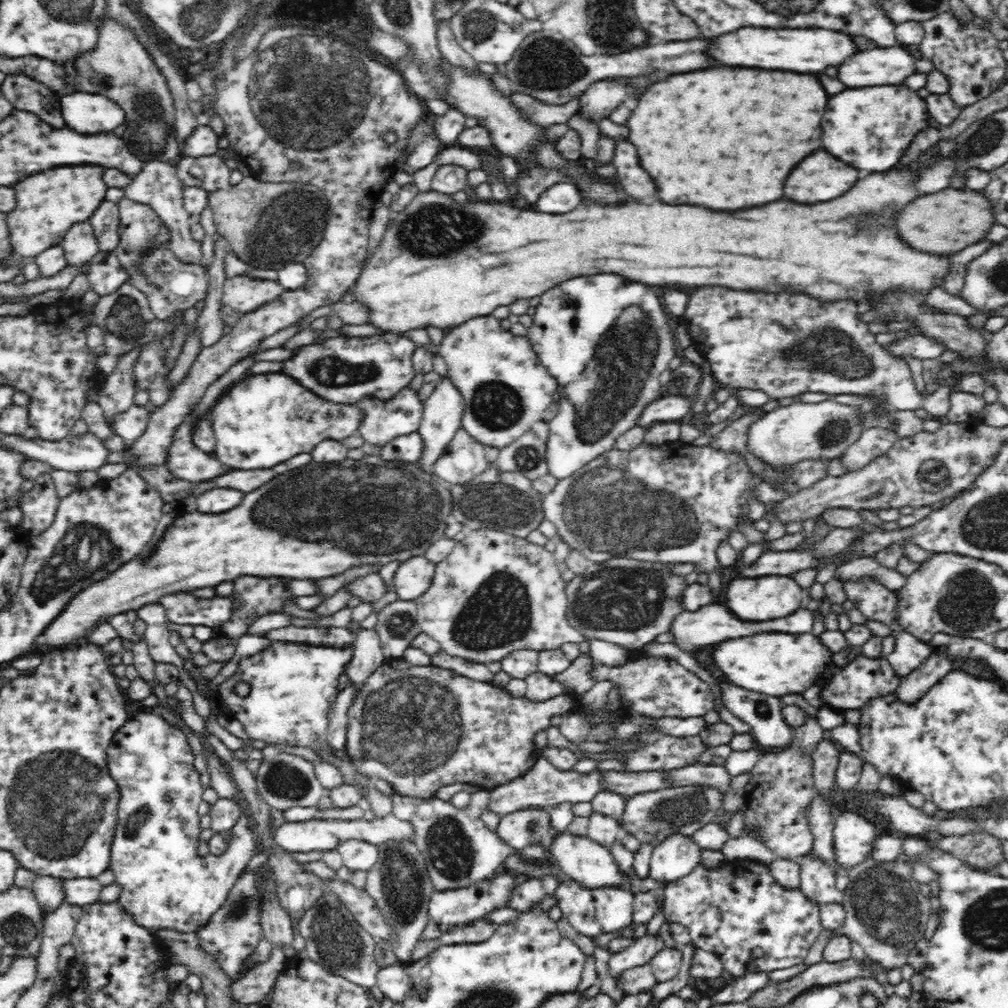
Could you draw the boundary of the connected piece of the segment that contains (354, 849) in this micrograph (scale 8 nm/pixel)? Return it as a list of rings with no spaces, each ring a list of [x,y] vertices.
[[[346,840],[335,848],[344,861],[344,866],[352,871],[369,871],[378,862],[377,845],[364,840]]]

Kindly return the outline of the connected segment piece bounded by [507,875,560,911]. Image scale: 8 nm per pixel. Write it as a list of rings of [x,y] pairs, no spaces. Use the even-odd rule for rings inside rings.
[[[556,875],[528,879],[515,886],[507,906],[526,911],[532,904],[542,902],[544,896],[554,895],[559,883]]]

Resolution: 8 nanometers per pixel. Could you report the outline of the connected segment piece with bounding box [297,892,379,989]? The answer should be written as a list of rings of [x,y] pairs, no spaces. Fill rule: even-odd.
[[[322,893],[316,904],[310,907],[297,924],[305,939],[305,949],[310,959],[324,966],[328,971],[343,976],[366,989],[376,985],[378,965],[374,957],[376,938],[368,934],[354,918],[354,915],[336,899],[336,893]]]

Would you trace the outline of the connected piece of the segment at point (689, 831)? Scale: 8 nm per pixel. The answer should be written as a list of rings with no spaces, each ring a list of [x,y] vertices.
[[[681,786],[641,791],[625,799],[622,810],[622,828],[632,837],[640,832],[644,834],[664,834],[671,836],[682,834],[691,837],[702,825],[715,822],[717,812],[722,808],[722,794],[716,788],[705,786]]]

